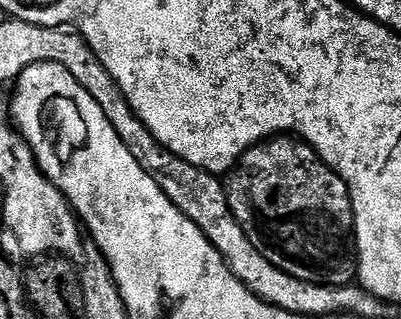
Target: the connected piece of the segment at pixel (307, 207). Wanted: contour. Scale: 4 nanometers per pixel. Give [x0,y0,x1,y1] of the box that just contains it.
[225,134,358,286]

